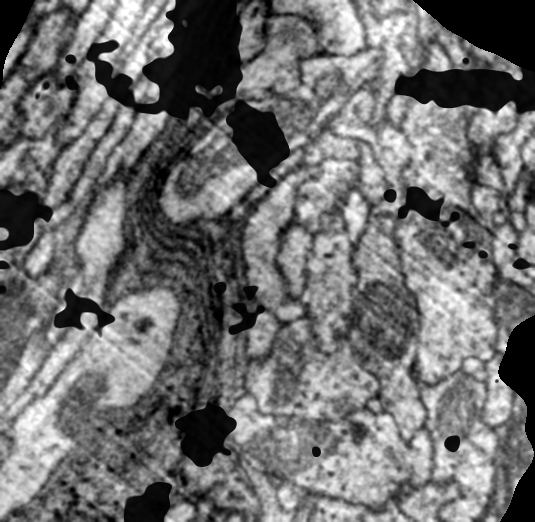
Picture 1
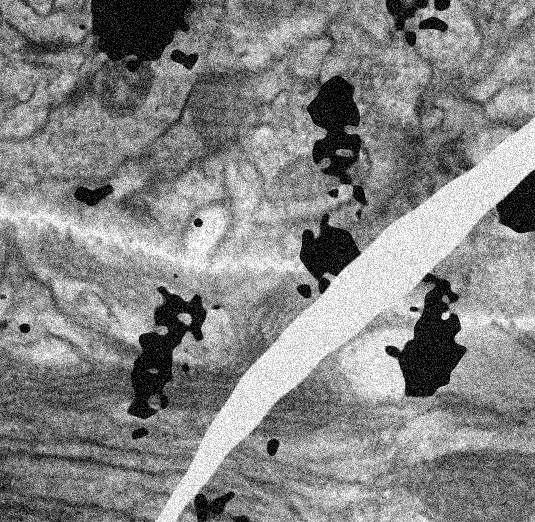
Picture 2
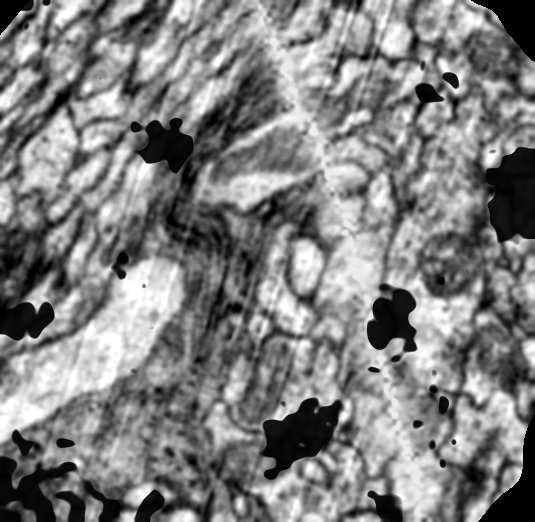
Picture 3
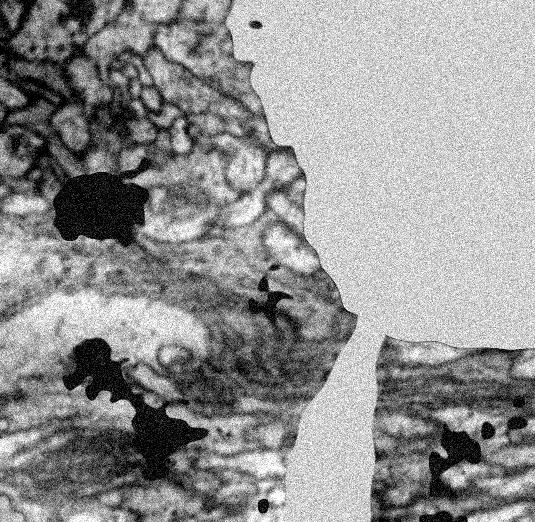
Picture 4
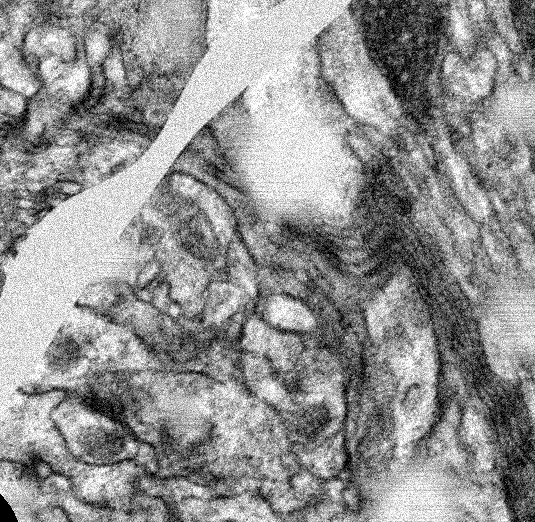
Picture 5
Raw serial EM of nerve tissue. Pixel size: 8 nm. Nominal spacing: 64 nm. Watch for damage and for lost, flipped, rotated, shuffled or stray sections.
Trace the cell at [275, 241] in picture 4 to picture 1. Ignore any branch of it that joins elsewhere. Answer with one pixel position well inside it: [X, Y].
[297, 242]

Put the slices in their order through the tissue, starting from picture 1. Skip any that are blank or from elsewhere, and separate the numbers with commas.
1, 3, 2, 5, 4

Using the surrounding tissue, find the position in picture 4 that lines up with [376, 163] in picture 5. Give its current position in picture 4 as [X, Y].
[172, 387]

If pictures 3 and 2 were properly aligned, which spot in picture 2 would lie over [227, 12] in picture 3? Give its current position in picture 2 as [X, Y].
[104, 459]

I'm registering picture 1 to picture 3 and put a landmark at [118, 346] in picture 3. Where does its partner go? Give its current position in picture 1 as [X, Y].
[133, 366]

